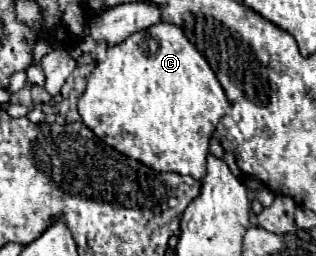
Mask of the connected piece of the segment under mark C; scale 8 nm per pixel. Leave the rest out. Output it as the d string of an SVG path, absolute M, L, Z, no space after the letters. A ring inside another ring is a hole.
M158 22L146 30L134 32L124 42L108 48L106 60L98 62L88 76L88 86L78 100L78 112L84 124L108 146L116 148L128 158L134 158L156 172L176 172L186 174L196 180L206 176L206 156L210 146L210 136L218 120L228 114L228 100L220 88L216 74L192 48L190 40L168 22Z

